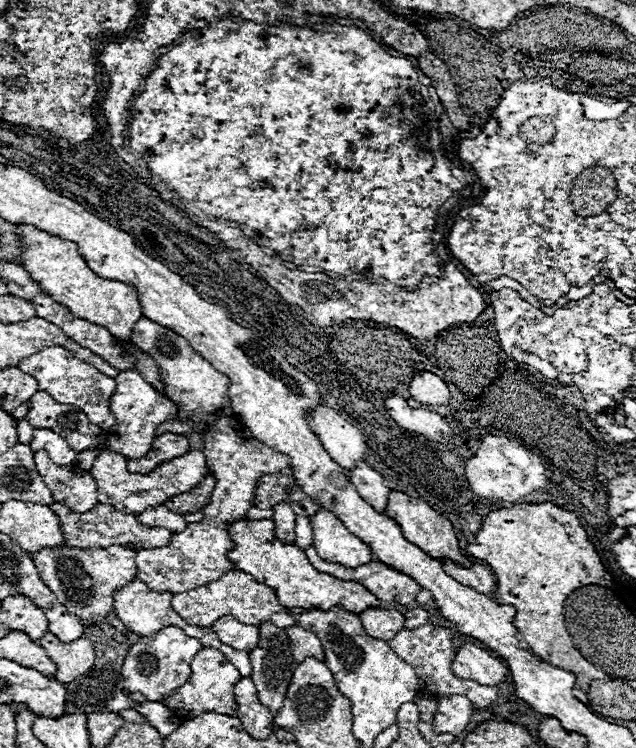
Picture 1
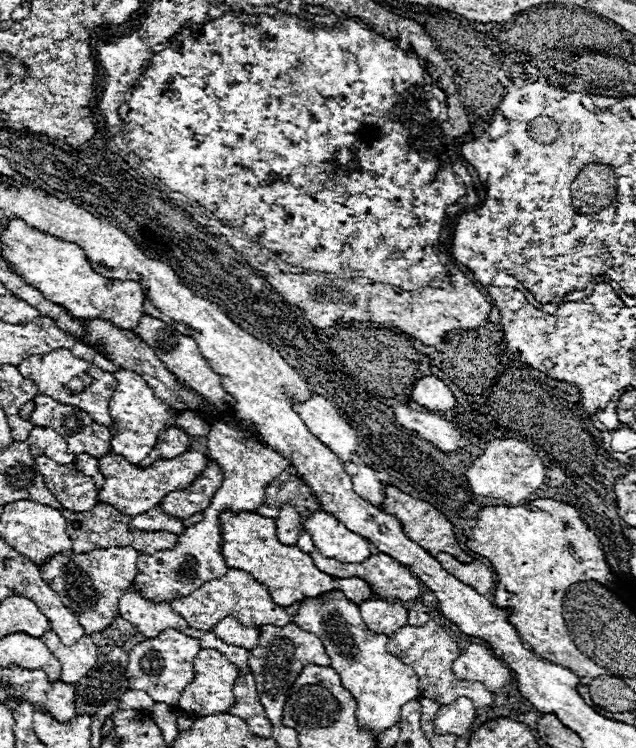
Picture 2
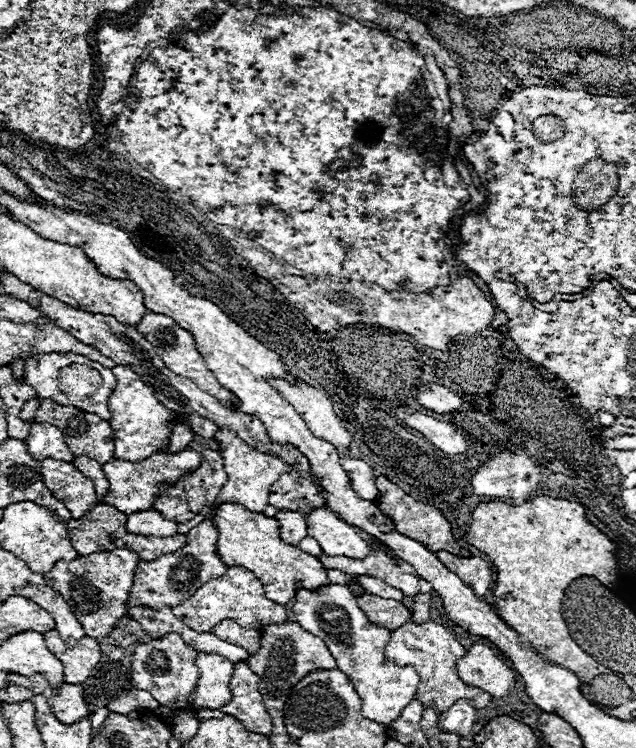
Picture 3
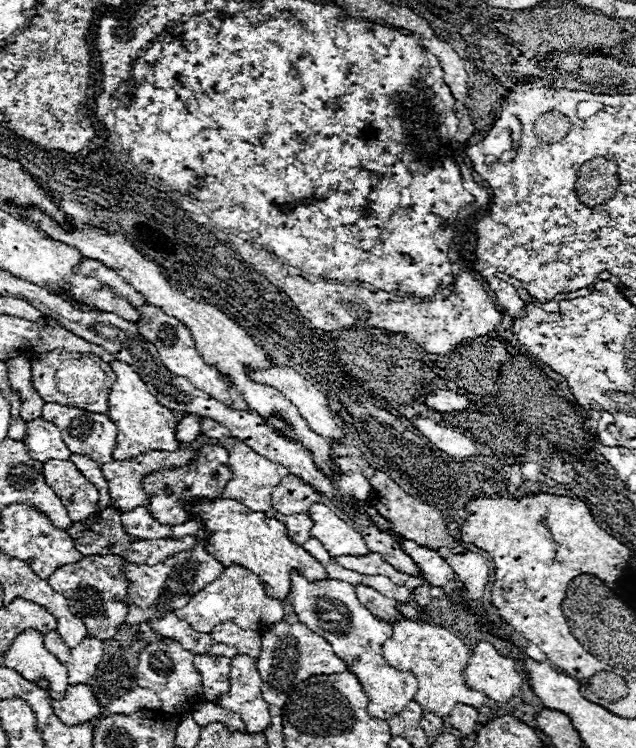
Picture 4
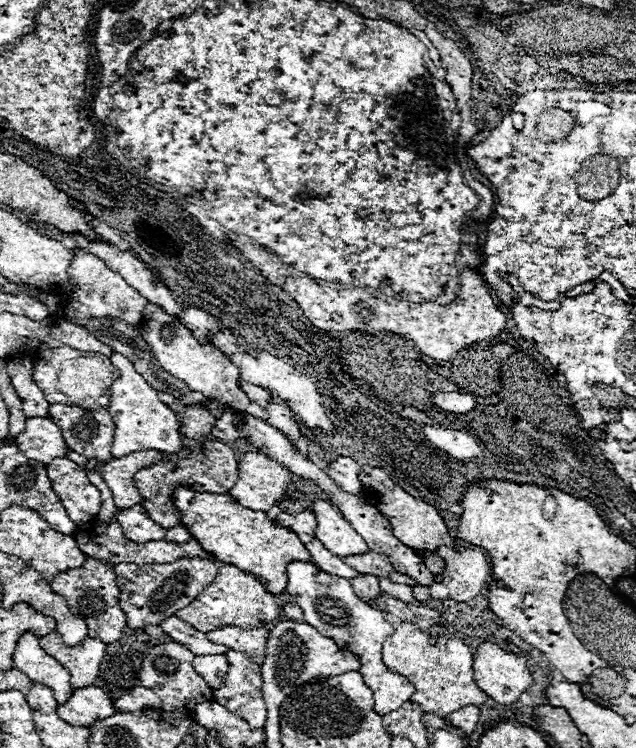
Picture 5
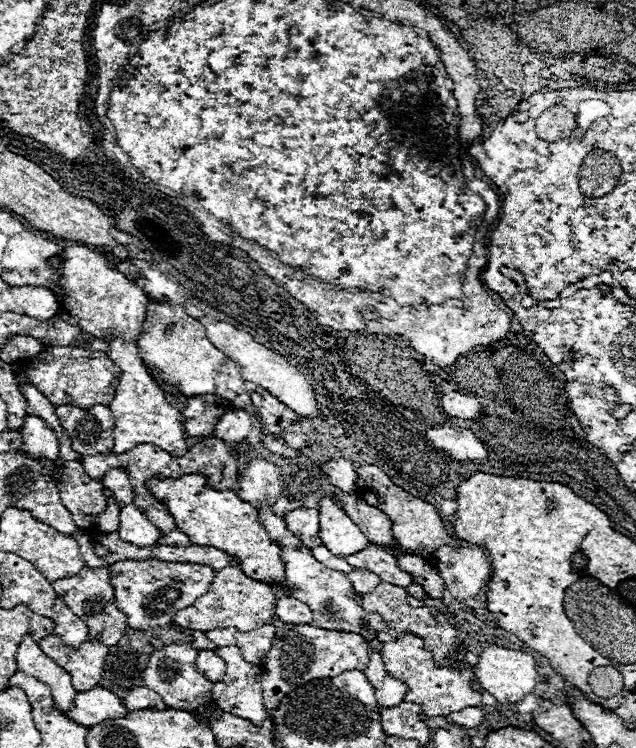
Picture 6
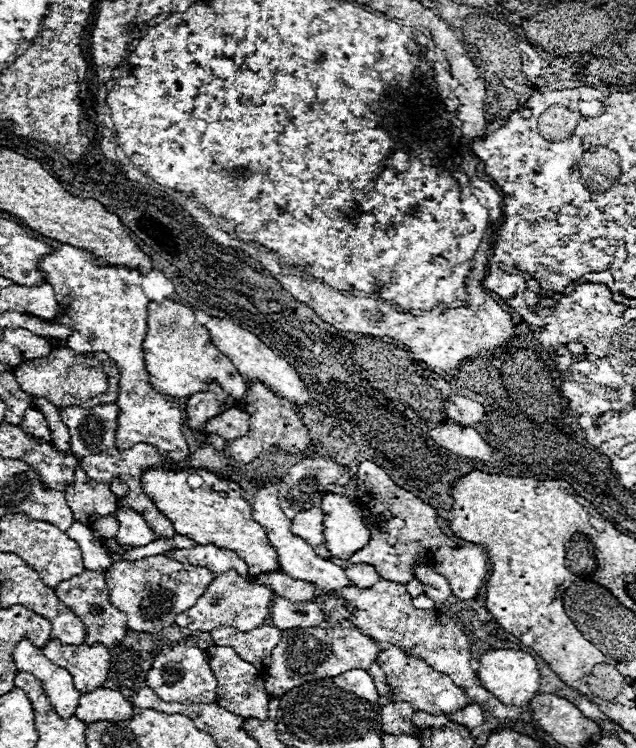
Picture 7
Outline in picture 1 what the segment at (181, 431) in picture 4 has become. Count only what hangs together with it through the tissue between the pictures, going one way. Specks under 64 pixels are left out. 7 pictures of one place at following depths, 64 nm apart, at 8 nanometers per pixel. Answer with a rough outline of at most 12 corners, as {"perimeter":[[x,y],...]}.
{"perimeter":[[182,434],[156,436],[152,450],[128,460],[130,472],[146,474],[188,452]]}

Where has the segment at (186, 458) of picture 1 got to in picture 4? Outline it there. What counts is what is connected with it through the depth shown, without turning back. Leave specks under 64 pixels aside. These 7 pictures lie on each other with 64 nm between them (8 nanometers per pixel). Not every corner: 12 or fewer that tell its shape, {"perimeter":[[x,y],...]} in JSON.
{"perimeter":[[188,448],[152,450],[100,466],[120,512],[148,506],[142,478],[186,466]]}

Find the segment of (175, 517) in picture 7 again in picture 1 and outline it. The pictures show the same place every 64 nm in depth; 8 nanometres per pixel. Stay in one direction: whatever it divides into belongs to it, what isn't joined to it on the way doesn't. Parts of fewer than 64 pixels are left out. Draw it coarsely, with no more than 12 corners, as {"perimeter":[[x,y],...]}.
{"perimeter":[[272,520],[228,526],[238,570],[276,590],[284,608],[360,614],[380,600],[318,572]]}

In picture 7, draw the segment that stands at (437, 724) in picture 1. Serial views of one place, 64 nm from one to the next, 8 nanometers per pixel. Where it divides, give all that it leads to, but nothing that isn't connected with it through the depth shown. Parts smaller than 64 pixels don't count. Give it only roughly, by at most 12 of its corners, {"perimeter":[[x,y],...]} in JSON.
{"perimeter":[[478,704],[448,714],[456,724],[468,730],[484,724],[484,710]]}

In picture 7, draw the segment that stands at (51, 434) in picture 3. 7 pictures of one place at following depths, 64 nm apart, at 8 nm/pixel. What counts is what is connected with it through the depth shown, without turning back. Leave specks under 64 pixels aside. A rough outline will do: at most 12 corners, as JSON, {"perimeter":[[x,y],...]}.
{"perimeter":[[28,406],[20,428],[34,438],[50,440],[46,418]]}

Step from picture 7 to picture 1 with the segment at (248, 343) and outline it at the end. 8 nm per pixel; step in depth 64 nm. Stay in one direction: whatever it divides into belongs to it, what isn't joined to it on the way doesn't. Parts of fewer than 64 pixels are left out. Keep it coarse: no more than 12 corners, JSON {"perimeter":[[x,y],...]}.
{"perimeter":[[326,404],[308,414],[312,432],[346,470],[364,460],[358,428]]}

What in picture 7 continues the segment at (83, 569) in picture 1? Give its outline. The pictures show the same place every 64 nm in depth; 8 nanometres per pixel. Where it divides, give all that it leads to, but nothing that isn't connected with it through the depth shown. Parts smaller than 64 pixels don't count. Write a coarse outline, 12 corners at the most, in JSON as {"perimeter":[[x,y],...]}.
{"perimeter":[[104,572],[64,580],[56,596],[84,622],[84,644],[112,648],[126,614],[110,604]]}

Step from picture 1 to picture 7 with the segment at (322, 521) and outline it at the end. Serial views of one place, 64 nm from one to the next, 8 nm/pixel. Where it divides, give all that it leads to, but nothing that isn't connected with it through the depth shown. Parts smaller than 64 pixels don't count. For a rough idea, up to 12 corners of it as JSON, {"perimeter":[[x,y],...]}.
{"perimeter":[[328,492],[324,538],[346,560],[370,540],[360,506]]}

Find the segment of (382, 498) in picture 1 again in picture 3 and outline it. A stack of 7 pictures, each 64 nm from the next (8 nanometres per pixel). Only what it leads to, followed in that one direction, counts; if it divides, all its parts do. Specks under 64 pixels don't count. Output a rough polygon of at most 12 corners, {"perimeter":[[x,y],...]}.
{"perimeter":[[344,458],[352,490],[374,500],[374,470],[360,458]]}

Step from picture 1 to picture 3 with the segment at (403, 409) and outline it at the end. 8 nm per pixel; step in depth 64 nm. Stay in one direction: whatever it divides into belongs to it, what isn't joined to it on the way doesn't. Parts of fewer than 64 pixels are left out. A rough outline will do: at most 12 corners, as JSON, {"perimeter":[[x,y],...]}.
{"perimeter":[[414,412],[406,426],[442,452],[462,454],[462,434],[452,423]]}

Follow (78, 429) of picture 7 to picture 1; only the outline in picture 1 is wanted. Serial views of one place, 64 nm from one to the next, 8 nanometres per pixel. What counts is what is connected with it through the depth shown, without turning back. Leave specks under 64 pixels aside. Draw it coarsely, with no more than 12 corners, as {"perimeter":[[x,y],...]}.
{"perimeter":[[46,392],[30,400],[26,420],[48,426],[76,452],[98,448],[108,432],[72,404]]}

